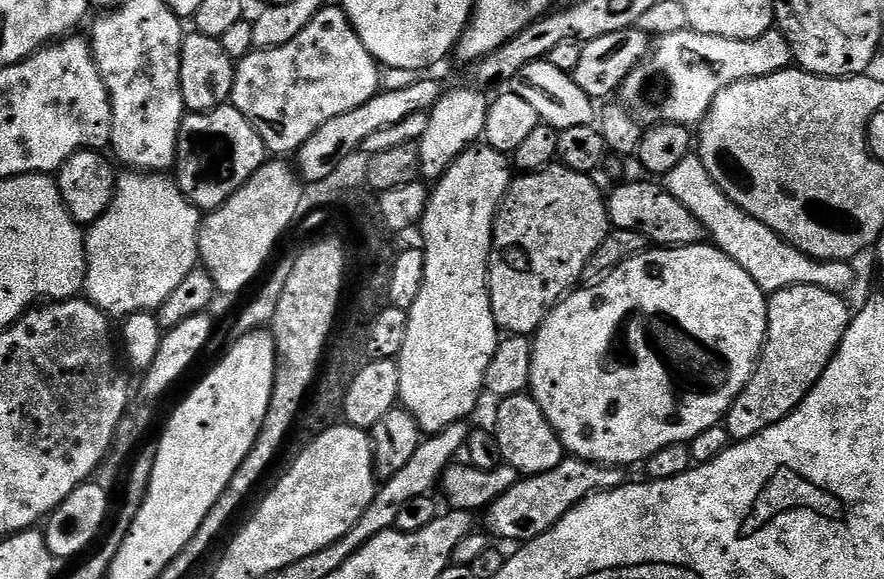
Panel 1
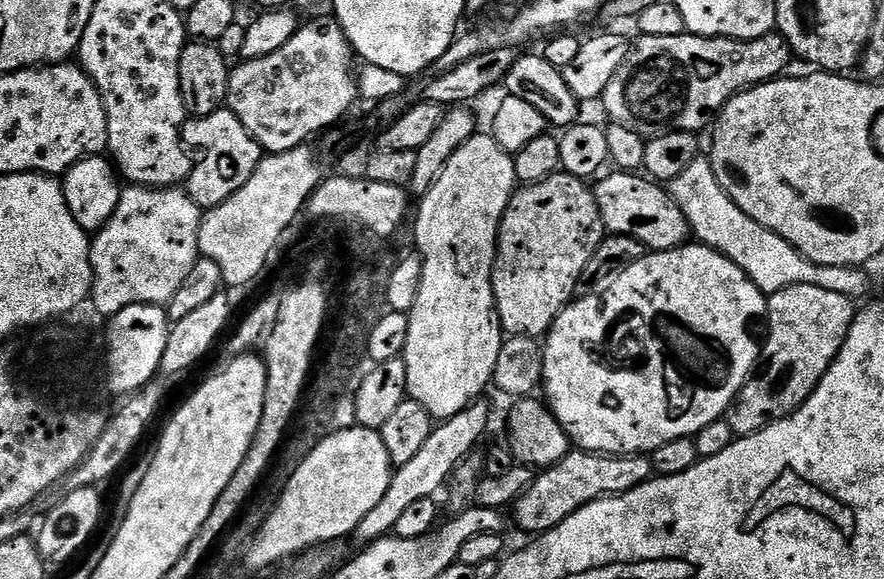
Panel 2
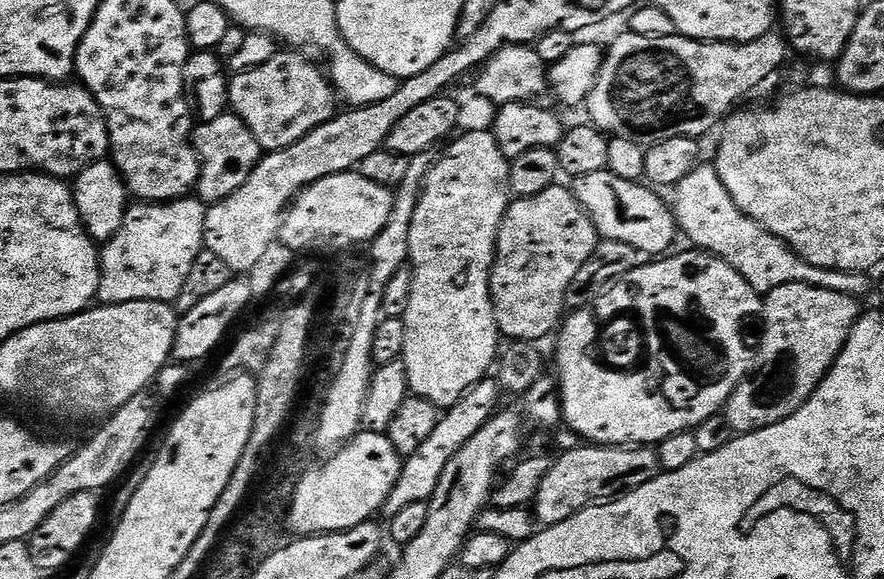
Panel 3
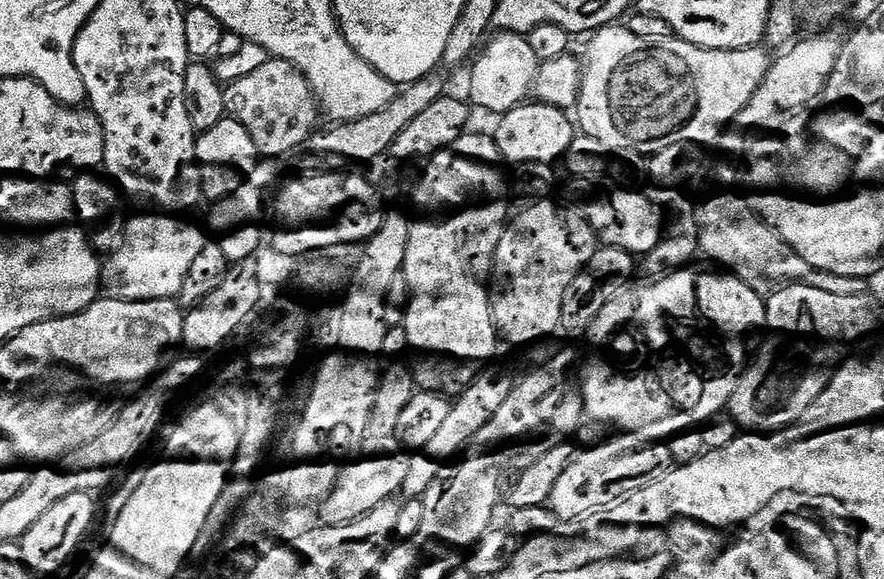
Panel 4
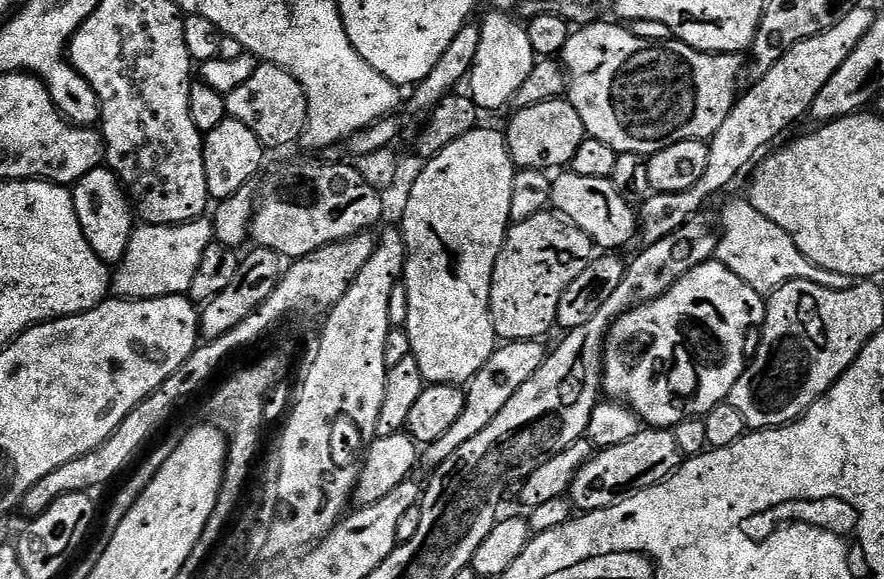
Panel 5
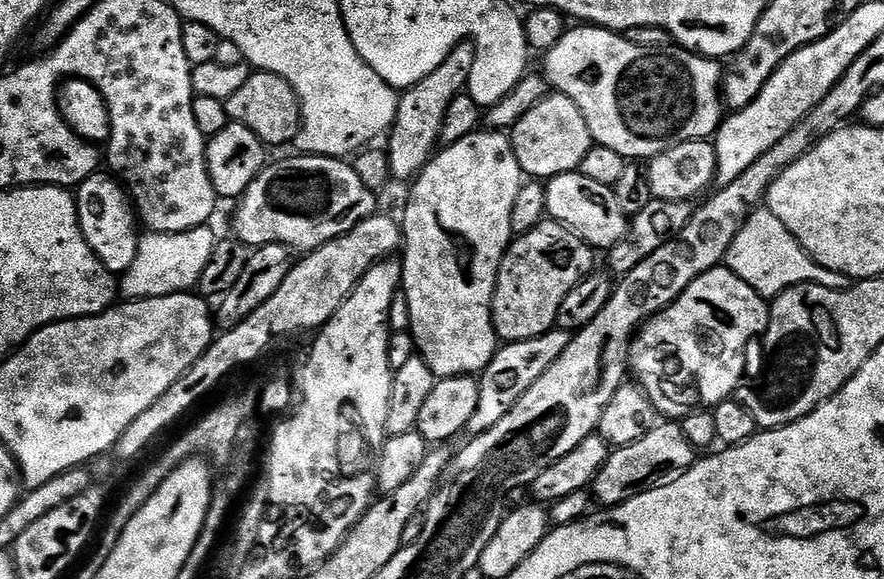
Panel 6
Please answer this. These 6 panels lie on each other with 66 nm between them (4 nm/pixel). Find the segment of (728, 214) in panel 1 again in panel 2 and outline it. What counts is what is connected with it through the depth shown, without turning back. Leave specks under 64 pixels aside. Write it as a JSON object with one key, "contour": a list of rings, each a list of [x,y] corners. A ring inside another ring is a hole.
{"contour":[[[701,154],[694,158],[694,162],[690,162],[688,166],[680,174],[678,178],[674,178],[667,185],[668,192],[672,196],[673,202],[682,210],[682,214],[686,214],[686,222],[688,223],[691,235],[695,237],[701,244],[705,244],[708,248],[722,253],[726,258],[730,258],[730,262],[737,264],[740,269],[747,274],[750,282],[754,282],[754,286],[758,286],[758,290],[765,294],[771,294],[789,288],[795,284],[813,284],[814,286],[822,286],[822,290],[834,290],[834,294],[842,294],[859,298],[868,292],[868,276],[864,273],[863,267],[857,266],[847,268],[846,266],[822,266],[807,260],[800,251],[790,242],[786,242],[778,234],[774,234],[766,226],[762,226],[758,222],[754,222],[754,218],[750,218],[750,214],[746,214],[732,201],[727,187],[722,183],[722,176],[716,173],[716,168],[706,158],[707,155]]]}

